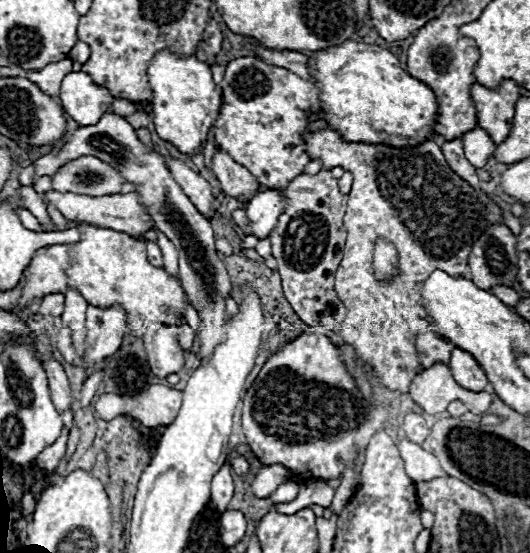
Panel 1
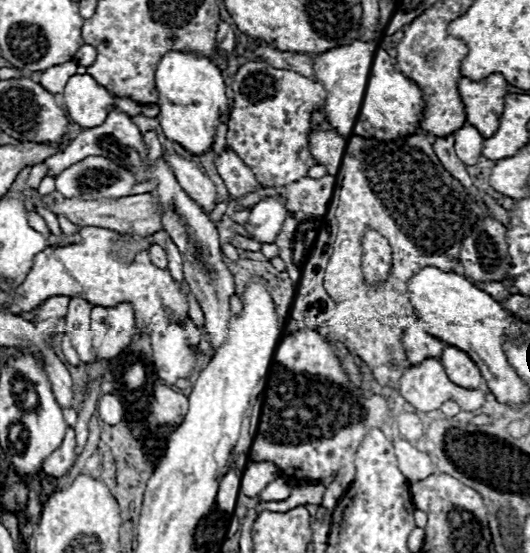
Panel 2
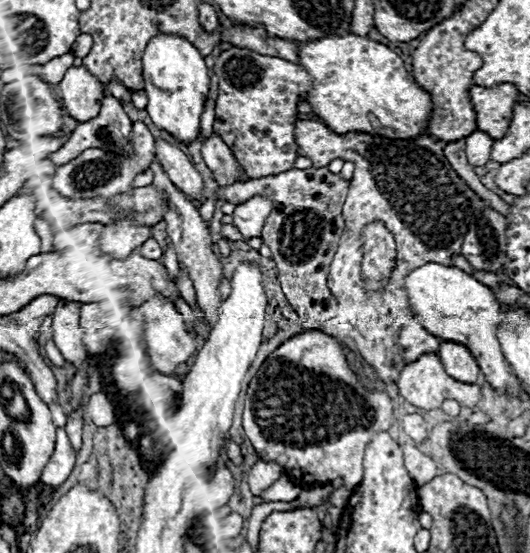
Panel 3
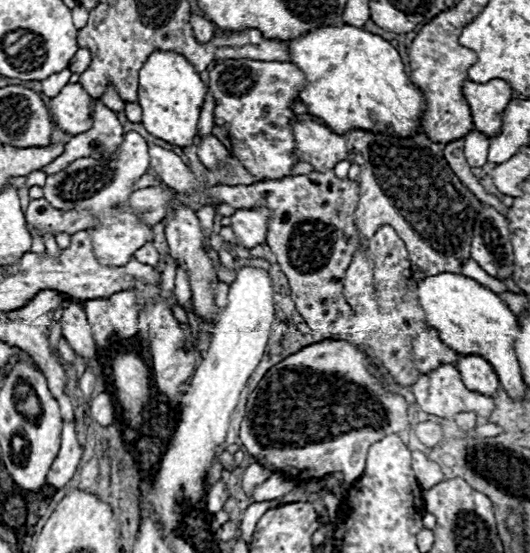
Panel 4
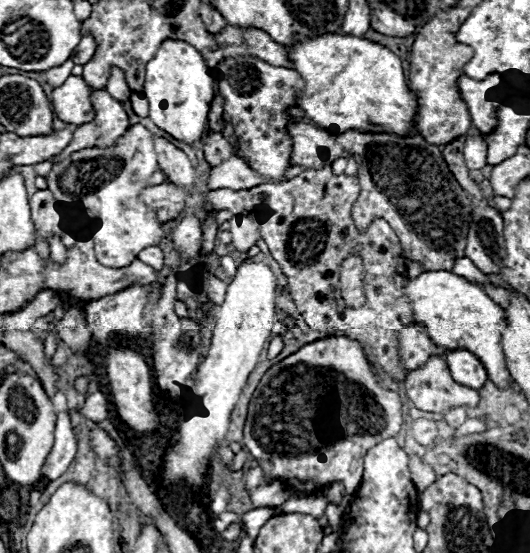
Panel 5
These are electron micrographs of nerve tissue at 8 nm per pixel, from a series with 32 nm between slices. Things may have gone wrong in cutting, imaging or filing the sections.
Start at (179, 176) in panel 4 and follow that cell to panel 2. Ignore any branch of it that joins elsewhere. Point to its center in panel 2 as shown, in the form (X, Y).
(202, 189)

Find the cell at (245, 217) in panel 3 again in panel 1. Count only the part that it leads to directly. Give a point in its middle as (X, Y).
(263, 211)

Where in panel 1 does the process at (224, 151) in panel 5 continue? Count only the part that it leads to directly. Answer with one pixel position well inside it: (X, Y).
(236, 181)

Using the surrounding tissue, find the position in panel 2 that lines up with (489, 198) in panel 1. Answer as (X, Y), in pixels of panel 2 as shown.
(481, 195)

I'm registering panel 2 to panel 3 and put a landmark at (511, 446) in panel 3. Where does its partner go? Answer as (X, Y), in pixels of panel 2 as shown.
(508, 447)

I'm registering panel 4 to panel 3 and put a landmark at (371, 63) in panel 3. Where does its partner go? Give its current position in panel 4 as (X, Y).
(368, 55)

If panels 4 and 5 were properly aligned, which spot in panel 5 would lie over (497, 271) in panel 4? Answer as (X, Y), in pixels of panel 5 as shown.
(491, 271)

